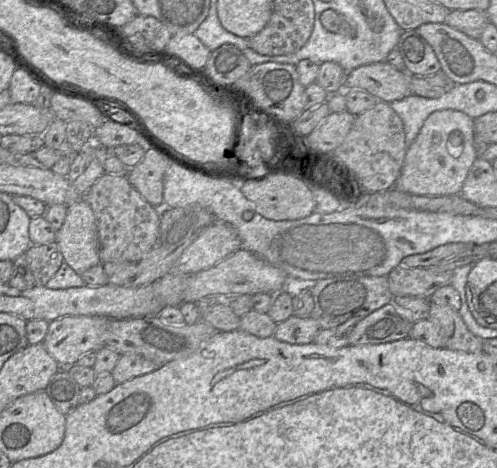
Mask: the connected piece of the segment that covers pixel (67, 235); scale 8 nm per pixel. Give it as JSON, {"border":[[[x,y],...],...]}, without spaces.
{"border":[[[86,199],[68,207],[55,242],[64,261],[80,276],[100,263],[96,219]]]}

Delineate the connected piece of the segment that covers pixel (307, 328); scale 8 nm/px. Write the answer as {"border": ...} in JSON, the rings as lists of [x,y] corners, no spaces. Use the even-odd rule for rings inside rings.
{"border":[[[292,315],[276,325],[273,336],[290,344],[309,344],[314,342],[320,330],[319,324],[311,316],[300,318]]]}

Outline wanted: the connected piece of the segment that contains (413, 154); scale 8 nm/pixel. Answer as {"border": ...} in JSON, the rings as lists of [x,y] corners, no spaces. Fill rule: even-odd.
{"border":[[[457,110],[435,111],[427,117],[414,142],[408,147],[394,187],[412,195],[459,194],[469,169],[478,157],[474,119]]]}

